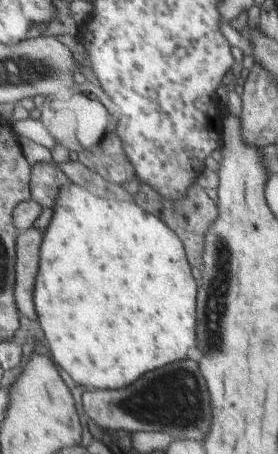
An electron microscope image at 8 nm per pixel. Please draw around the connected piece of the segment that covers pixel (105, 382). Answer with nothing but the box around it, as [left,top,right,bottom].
[35,182,197,390]

